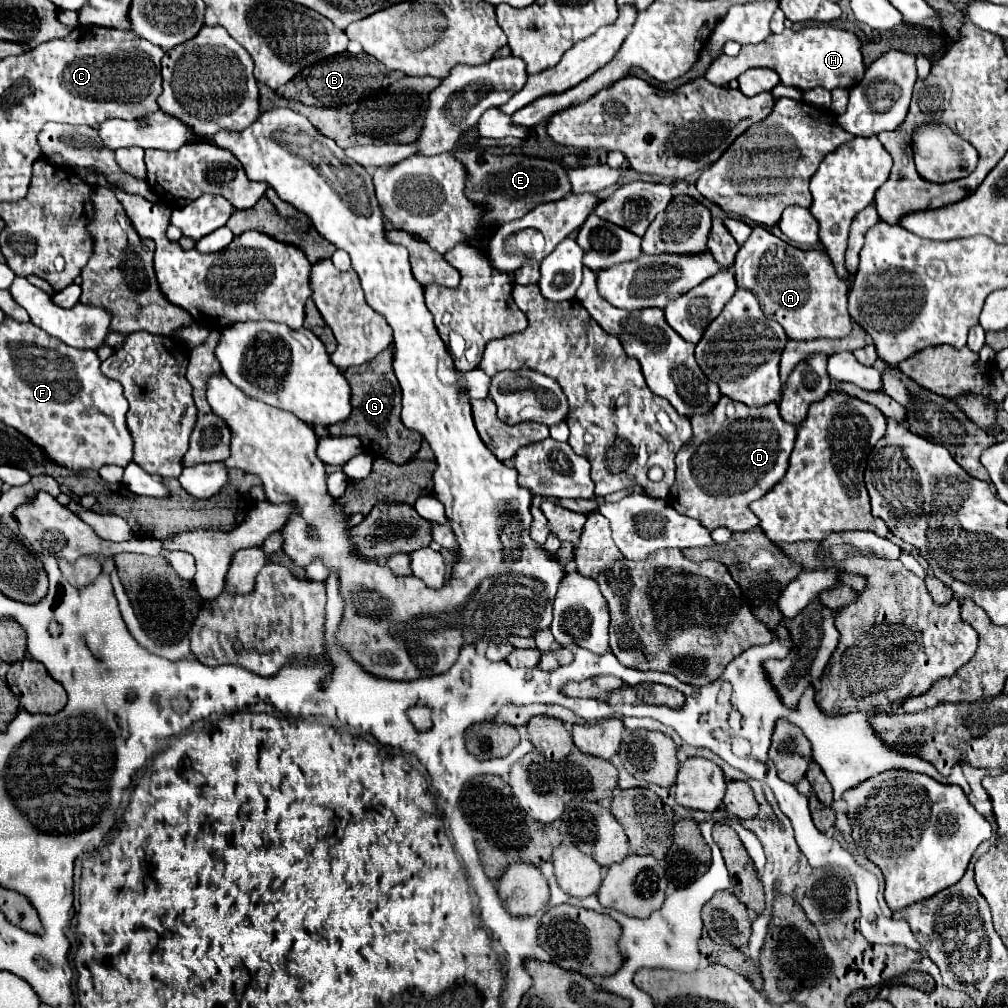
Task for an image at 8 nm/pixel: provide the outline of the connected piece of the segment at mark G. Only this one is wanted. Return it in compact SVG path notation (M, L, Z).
M394 345L386 347L382 353L378 353L370 363L360 367L350 367L344 371L344 377L348 379L352 387L352 415L342 425L328 427L330 435L356 435L362 439L362 445L366 453L374 453L378 457L384 457L392 463L406 463L416 455L420 449L422 437L410 429L404 427L400 421L400 385L392 369L392 357L394 357Z

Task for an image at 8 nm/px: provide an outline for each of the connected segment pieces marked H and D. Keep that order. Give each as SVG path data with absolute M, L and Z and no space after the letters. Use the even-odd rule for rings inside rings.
M808 27L800 31L784 29L780 35L770 35L766 41L758 45L744 45L738 57L720 55L708 69L706 79L712 85L726 85L732 79L738 79L744 71L754 67L766 67L780 75L780 81L788 87L796 89L814 89L824 87L828 91L836 87L854 87L864 77L864 57L860 39L844 29L834 27Z
M720 395L718 403L704 415L692 415L692 439L676 453L676 483L668 503L686 517L700 521L706 529L728 527L750 531L760 525L750 503L764 497L788 471L796 427L780 417L778 403L748 407ZM732 403L732 405L730 405ZM728 407L730 415L728 415Z

